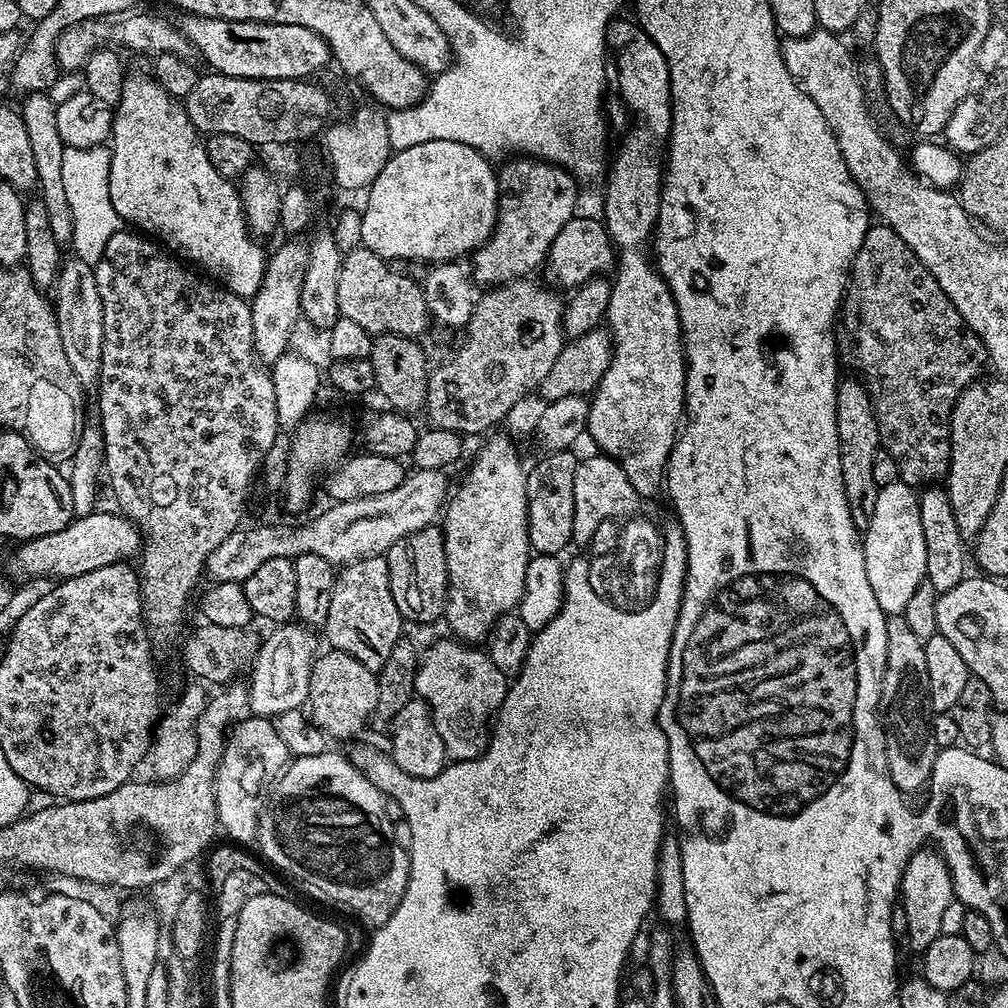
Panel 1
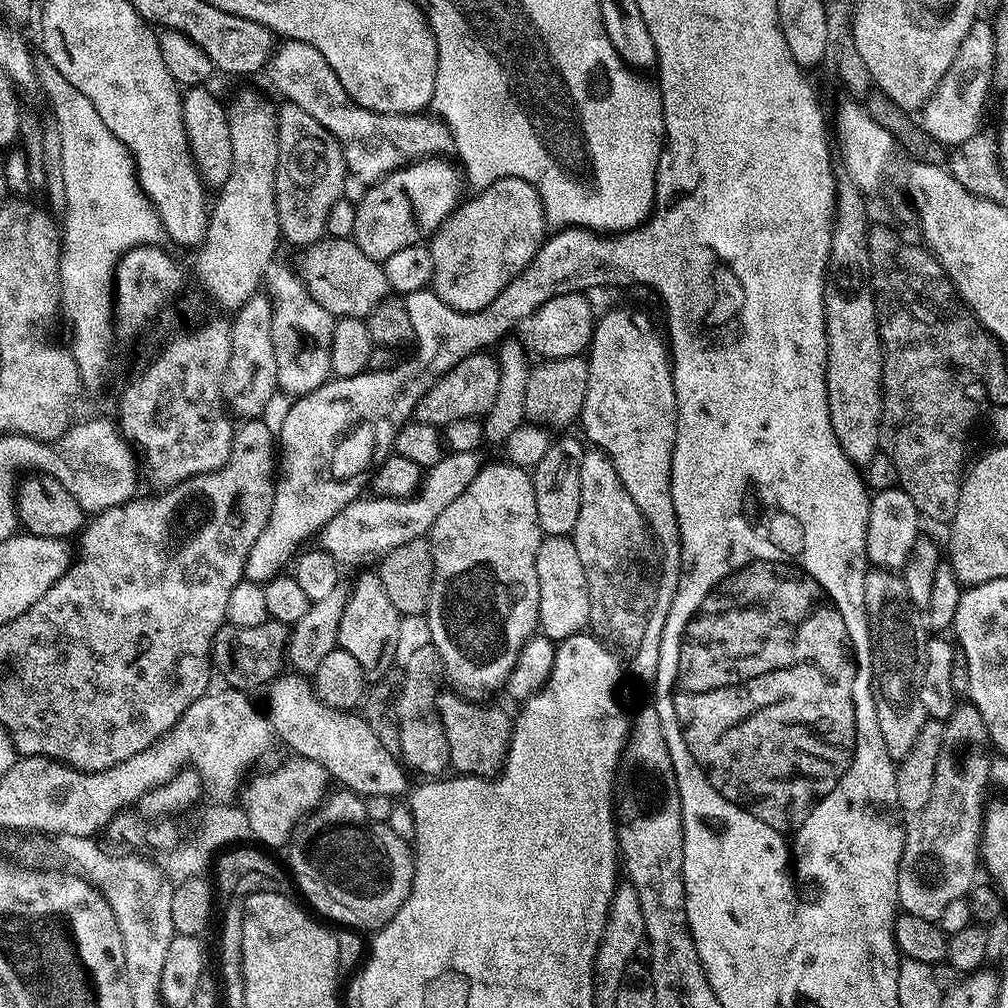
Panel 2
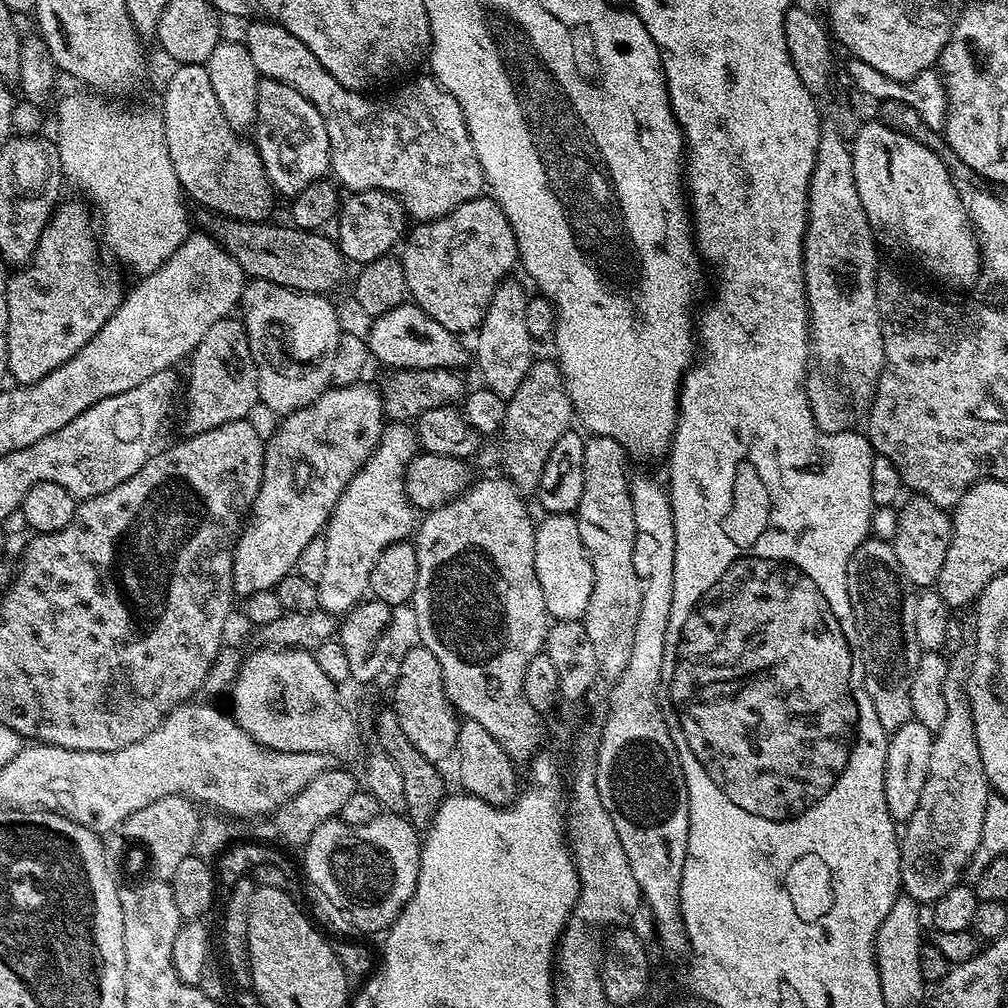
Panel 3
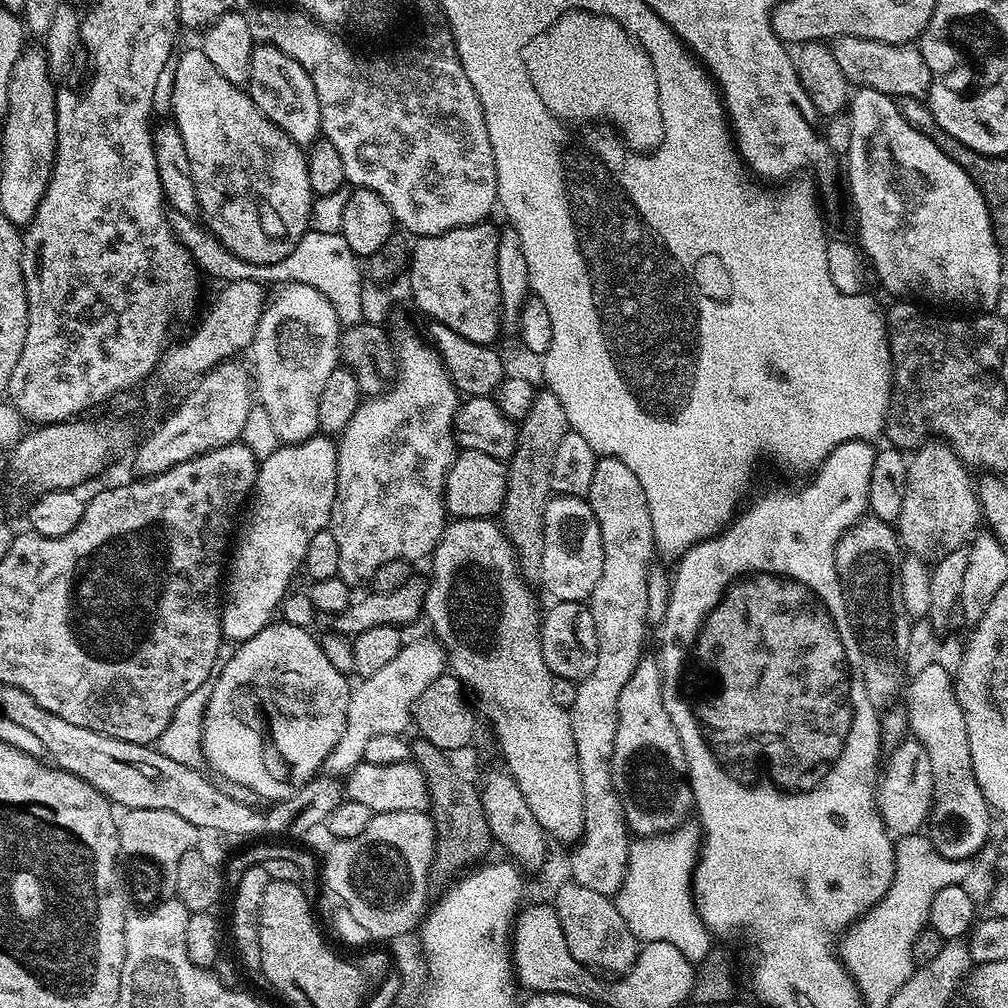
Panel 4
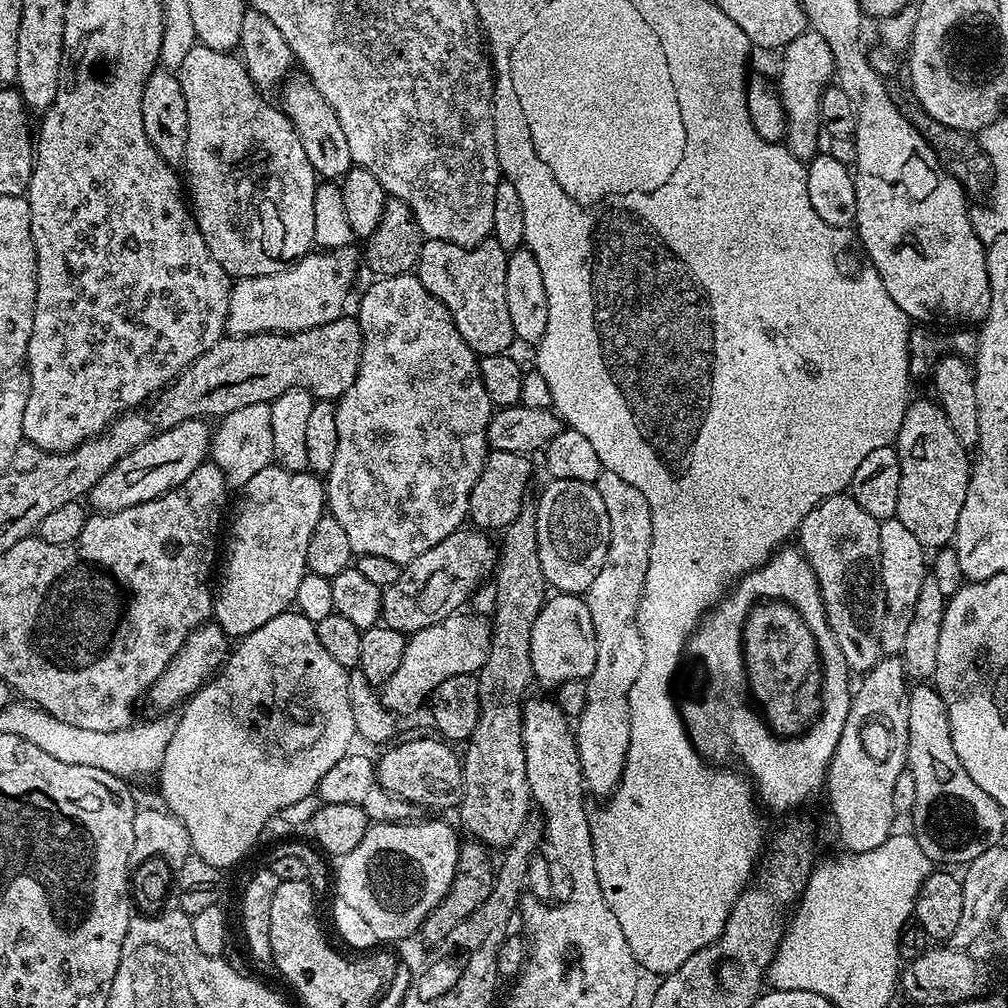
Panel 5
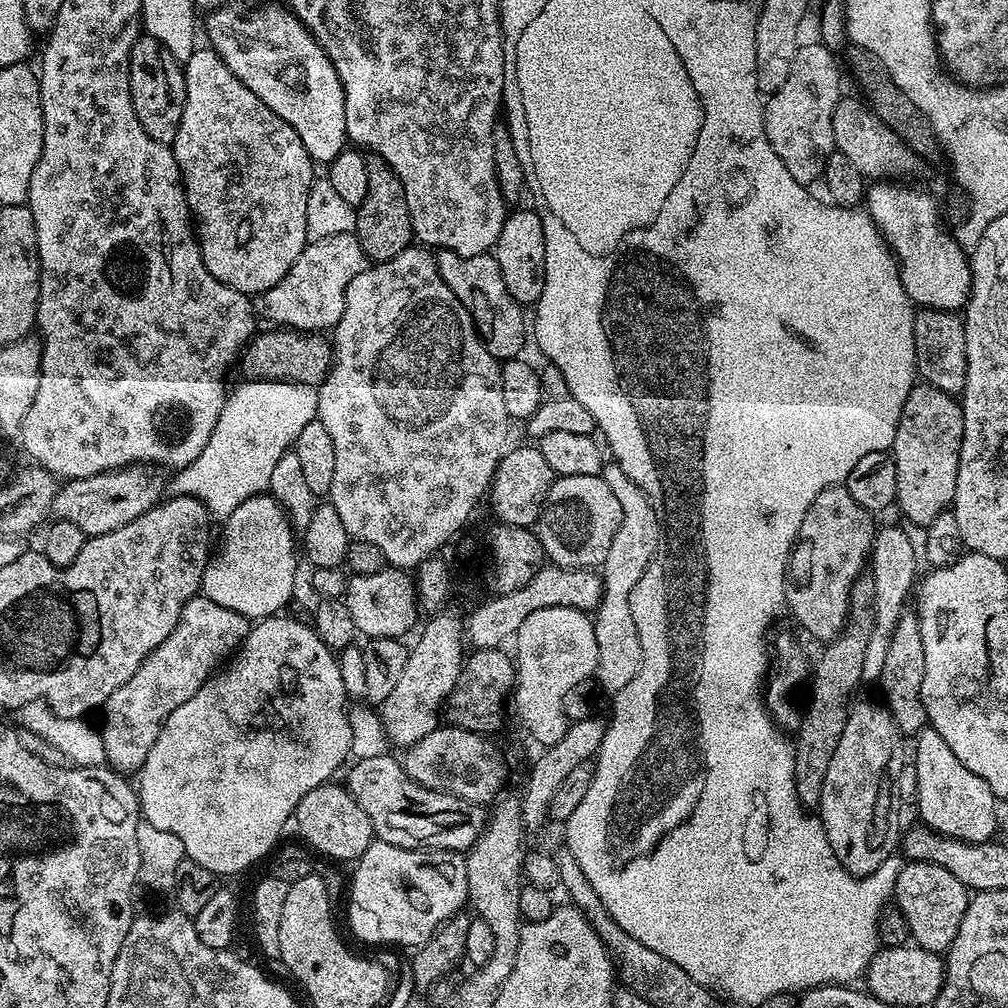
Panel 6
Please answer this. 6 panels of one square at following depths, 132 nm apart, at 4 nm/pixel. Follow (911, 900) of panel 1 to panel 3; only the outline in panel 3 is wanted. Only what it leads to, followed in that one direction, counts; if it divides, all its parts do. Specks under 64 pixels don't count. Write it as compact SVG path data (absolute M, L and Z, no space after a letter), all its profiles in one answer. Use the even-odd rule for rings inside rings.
M968 630L962 646L948 660L946 683L942 688L942 695L946 698L946 719L932 737L929 772L918 808L903 825L899 837L903 895L924 906L931 905L942 898L946 890L961 883L982 838L990 785L982 770L982 754L978 754L974 718L968 703L968 683L970 674L974 674L975 657L976 634Z

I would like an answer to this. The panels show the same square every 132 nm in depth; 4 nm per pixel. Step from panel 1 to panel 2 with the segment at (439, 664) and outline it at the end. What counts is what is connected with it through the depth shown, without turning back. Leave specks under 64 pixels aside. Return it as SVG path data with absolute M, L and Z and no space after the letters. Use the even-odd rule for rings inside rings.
M451 690L441 691L436 697L436 710L440 714L442 730L446 730L446 742L450 746L449 765L460 774L491 778L499 773L504 766L504 759L508 757L508 743L512 737L513 721L500 708L484 707L488 706L475 700L467 700L465 696L459 696Z

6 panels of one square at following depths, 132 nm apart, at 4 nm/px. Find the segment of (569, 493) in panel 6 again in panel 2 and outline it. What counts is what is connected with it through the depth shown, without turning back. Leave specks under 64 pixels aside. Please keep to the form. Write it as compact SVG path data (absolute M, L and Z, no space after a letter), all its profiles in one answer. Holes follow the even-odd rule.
M544 536L538 546L536 559L538 572L539 631L553 642L570 638L589 627L590 594L586 582L586 570L578 558L578 550L568 536Z

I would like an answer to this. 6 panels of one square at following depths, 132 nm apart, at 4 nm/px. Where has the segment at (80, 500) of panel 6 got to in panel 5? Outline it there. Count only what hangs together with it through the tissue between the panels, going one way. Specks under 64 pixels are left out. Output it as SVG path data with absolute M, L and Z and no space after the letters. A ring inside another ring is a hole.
M207 419L187 420L168 431L160 432L155 438L126 454L126 458L122 458L106 474L102 474L102 478L98 478L90 493L91 507L97 513L121 512L130 506L152 501L184 484L186 478L209 457L212 430L208 424Z

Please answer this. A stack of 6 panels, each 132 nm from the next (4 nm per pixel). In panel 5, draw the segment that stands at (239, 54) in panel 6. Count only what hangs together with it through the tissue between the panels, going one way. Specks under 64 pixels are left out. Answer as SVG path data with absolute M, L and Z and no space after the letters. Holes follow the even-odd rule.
M303 74L289 75L279 92L279 107L294 126L302 142L302 150L306 150L306 158L310 158L310 166L317 177L328 182L339 181L354 165L350 158L350 146L346 143L346 133L342 131L342 126L338 123L338 114L334 114L330 102L326 102L326 98L318 94L312 81Z

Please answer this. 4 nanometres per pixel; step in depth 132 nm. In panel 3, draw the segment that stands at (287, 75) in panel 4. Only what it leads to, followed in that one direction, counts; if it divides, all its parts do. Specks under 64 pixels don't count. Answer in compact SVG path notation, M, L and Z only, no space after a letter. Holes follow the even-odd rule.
M261 79L258 86L258 110L254 125L254 143L260 154L260 161L271 181L273 189L289 198L295 198L305 192L311 184L325 179L332 167L332 151L330 150L330 134L326 134L326 122L322 122L322 114L294 86L286 86L277 80Z

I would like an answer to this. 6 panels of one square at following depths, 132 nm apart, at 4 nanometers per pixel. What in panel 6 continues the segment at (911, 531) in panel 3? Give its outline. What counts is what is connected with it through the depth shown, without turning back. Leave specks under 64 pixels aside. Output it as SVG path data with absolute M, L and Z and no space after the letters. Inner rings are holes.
M923 382L913 384L906 398L906 406L902 406L902 418L898 418L898 430L894 434L894 442L890 449L898 474L895 507L900 508L909 525L927 526L940 514L951 509L954 490L958 486L958 458L962 450L963 433L964 409L957 397Z

